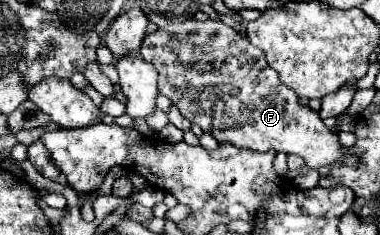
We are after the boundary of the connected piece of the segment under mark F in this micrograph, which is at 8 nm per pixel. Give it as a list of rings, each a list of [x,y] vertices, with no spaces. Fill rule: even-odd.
[[[187,19],[183,23],[167,23],[161,29],[155,29],[145,35],[141,43],[141,57],[151,63],[159,73],[159,93],[171,99],[171,103],[189,119],[197,123],[205,133],[213,135],[219,143],[231,143],[235,147],[245,147],[253,151],[281,151],[295,153],[305,159],[307,167],[319,169],[321,165],[347,163],[357,165],[353,155],[345,155],[343,147],[335,133],[331,133],[325,123],[319,119],[317,111],[311,111],[309,105],[301,103],[293,89],[279,81],[277,71],[265,65],[265,55],[257,47],[249,47],[249,39],[241,31],[213,19],[197,21]]]

